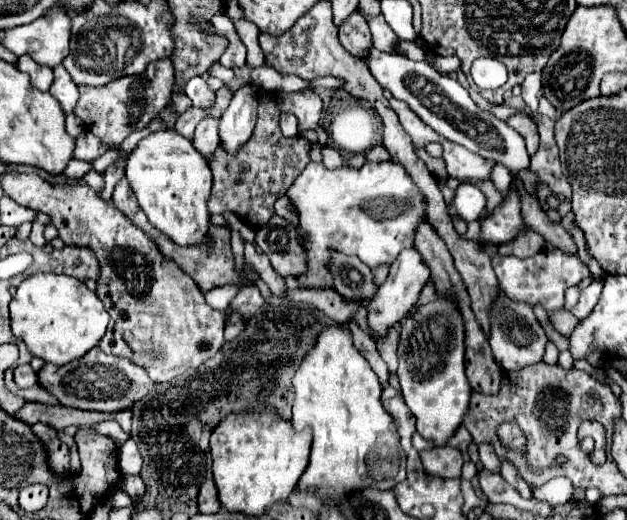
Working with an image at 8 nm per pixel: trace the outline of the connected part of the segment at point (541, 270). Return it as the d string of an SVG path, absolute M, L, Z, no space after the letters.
M488 246L487 249L493 270L499 278L499 286L505 292L505 296L513 302L525 302L529 306L541 304L547 312L561 310L563 302L565 302L565 290L569 286L579 284L585 276L591 276L587 264L583 264L575 256L563 254L561 250L543 250L527 260L520 260L513 255L499 255L494 246Z

